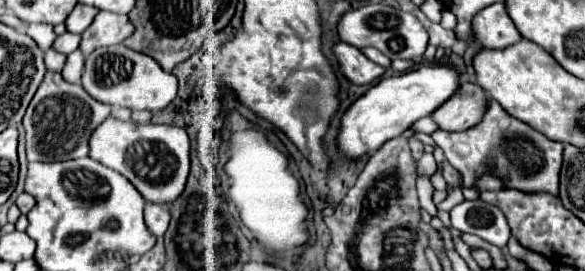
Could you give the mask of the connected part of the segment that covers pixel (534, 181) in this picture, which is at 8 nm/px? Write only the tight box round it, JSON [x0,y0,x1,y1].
[432,99,564,195]

